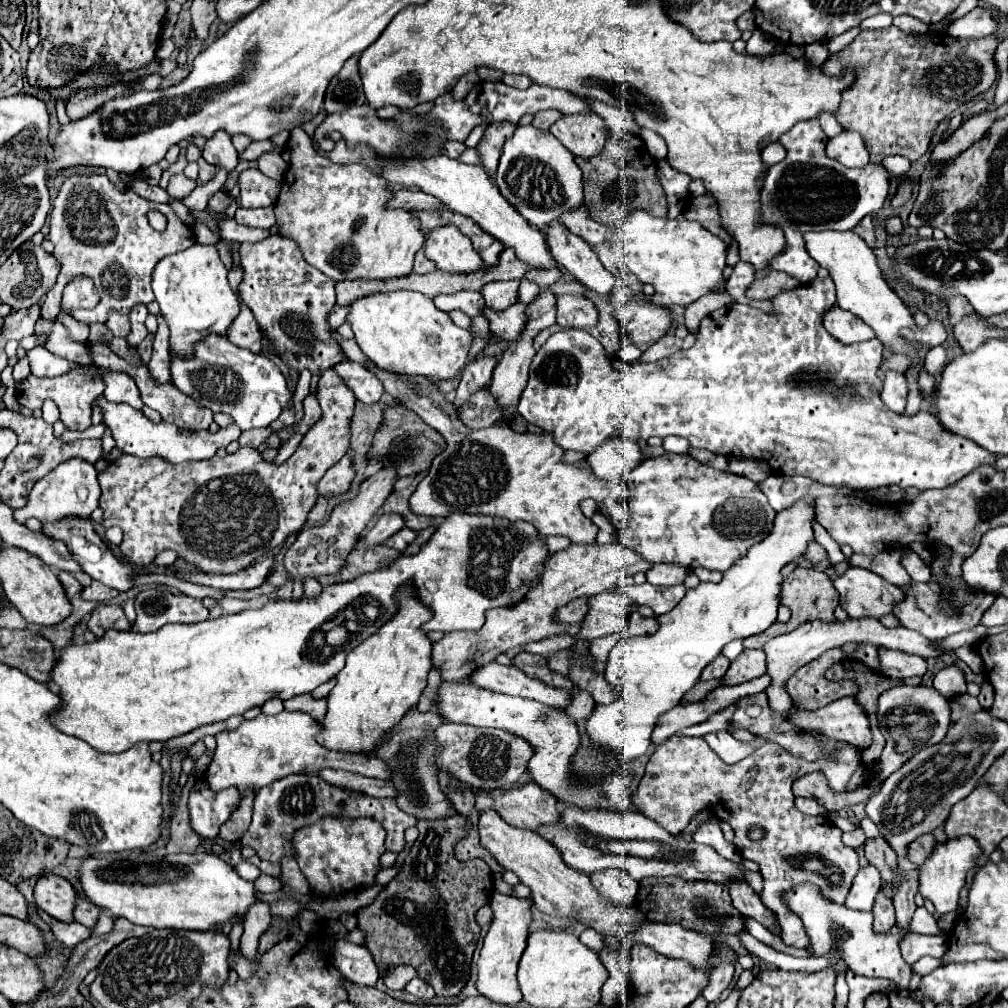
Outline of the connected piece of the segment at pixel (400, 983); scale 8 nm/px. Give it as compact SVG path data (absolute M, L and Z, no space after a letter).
M394 967L394 969L390 969L390 973L386 975L386 979L384 979L384 983L386 983L386 987L388 989L404 989L406 987L406 983L410 981L410 979L414 979L416 977L416 971L412 969L412 967Z

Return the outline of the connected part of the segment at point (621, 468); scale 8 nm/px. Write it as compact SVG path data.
M616 437L600 445L592 455L588 455L588 463L598 479L612 479L616 475L626 475L634 471L642 463L642 451L638 443L628 441L624 437Z

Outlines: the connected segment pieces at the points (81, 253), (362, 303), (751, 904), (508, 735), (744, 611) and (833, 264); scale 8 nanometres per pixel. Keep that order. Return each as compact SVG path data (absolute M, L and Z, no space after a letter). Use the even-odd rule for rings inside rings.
M98 173L70 175L68 179L64 179L58 197L52 203L48 239L54 243L54 257L62 263L62 269L56 285L46 293L42 317L56 319L60 313L60 297L66 283L76 275L88 275L96 283L96 289L100 293L100 305L86 311L68 311L74 319L88 325L96 321L104 323L110 309L128 313L130 307L136 303L146 305L154 301L150 275L156 263L162 257L188 249L196 243L192 229L176 217L170 205L156 205L140 197L132 189L120 191L106 175ZM150 209L160 209L160 213L168 217L166 231L158 233L150 227L146 217Z
M392 291L372 293L354 299L346 321L354 331L358 347L380 369L424 375L434 381L452 379L466 363L466 355L472 345L472 333L458 327L446 311L440 311L434 301L418 291Z
M738 883L732 885L730 889L730 897L734 901L734 907L748 917L754 917L756 921L760 921L772 935L780 935L780 925L776 923L776 915L772 911L768 911L762 903L760 897L754 893L754 889L746 883Z
M446 721L436 729L436 739L442 747L438 757L440 767L474 789L500 789L512 785L526 773L528 761L534 755L532 743L506 729L476 729Z
M798 499L792 507L780 511L774 521L774 529L770 531L768 539L760 541L758 545L752 545L744 559L734 563L726 573L720 583L700 583L694 589L688 589L684 599L666 615L656 617L658 621L658 631L652 635L642 635L642 637L626 637L608 655L606 663L606 681L612 683L612 689L616 691L616 699L610 705L598 705L594 713L586 721L586 731L592 747L600 747L602 753L616 753L616 761L630 763L638 757L642 757L648 747L650 747L650 735L652 729L658 721L660 715L676 707L686 691L690 691L702 673L702 669L712 663L722 651L722 647L738 637L750 637L756 633L766 631L774 621L776 621L776 611L780 605L780 569L798 559L808 541L814 539L812 535L812 519L816 517L814 513L814 499Z
M822 231L822 233L804 233L806 249L808 253L820 263L820 267L830 271L830 277L836 285L838 305L842 309L850 309L854 315L858 315L862 321L866 321L872 331L876 333L876 339L882 341L884 349L890 353L902 353L910 357L910 367L916 367L920 363L920 345L914 341L906 341L902 337L904 327L916 327L914 315L910 309L902 303L902 299L894 293L894 289L884 281L882 271L876 263L874 251L866 245L866 241L856 235L854 231Z

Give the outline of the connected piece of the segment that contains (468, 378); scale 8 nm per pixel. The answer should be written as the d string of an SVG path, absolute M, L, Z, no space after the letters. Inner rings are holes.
M476 357L474 361L468 361L466 369L462 373L462 381L458 385L458 391L456 391L454 405L462 407L462 405L468 403L468 399L476 391L486 389L490 385L490 381L492 381L494 367L496 367L496 359L494 357Z

